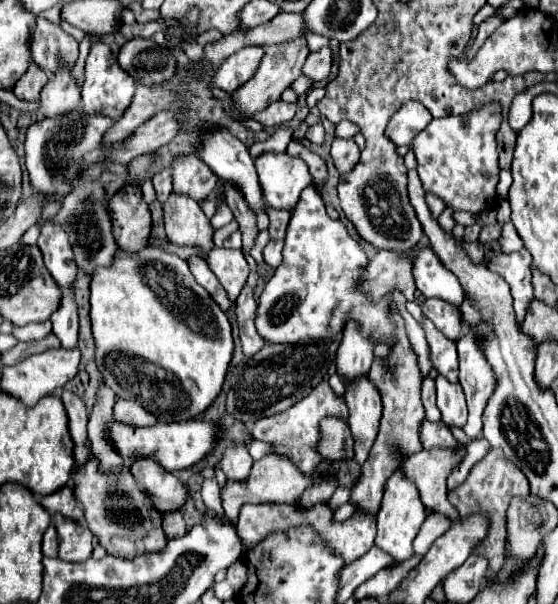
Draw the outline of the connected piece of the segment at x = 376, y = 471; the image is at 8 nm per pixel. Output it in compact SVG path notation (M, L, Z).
M393 307L393 321L397 323L397 345L391 349L389 365L391 369L385 371L379 361L373 361L373 367L369 371L369 381L377 387L377 391L383 397L383 417L381 417L381 429L377 435L377 441L369 453L369 459L363 463L363 473L357 481L357 485L351 491L351 503L355 505L357 513L377 513L381 509L381 497L385 491L385 481L397 465L401 465L403 459L411 457L411 453L419 453L423 449L419 439L419 425L425 419L423 403L421 403L421 373L417 367L417 357L411 351L411 345L405 335L403 319L397 315L397 309Z

